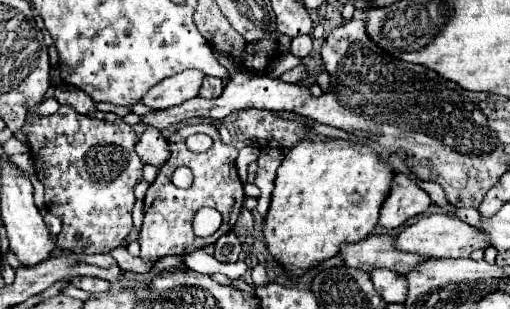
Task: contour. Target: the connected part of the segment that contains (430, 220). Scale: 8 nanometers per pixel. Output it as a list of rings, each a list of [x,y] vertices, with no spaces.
[[[432,214],[432,216],[422,216],[416,224],[408,226],[402,234],[398,234],[396,248],[406,252],[416,252],[416,254],[426,254],[432,258],[468,258],[474,250],[486,250],[488,238],[484,238],[484,234],[480,234],[478,228],[454,216]]]

